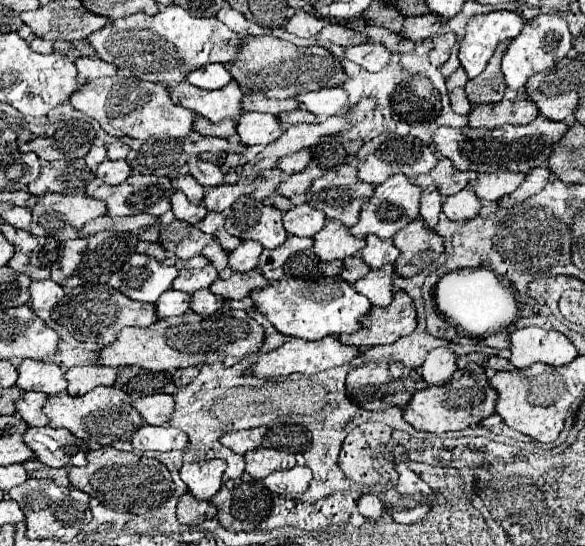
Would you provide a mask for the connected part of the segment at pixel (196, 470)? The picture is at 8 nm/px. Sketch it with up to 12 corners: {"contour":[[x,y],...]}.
{"contour":[[224,461],[182,465],[188,491],[210,501],[222,485]]}

